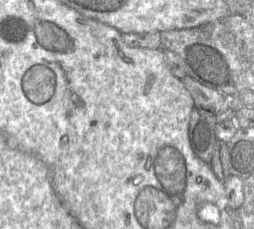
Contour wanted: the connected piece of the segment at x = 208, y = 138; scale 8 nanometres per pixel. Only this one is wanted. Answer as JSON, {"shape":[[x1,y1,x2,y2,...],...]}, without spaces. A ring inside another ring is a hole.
{"shape":[[194,108,190,115,189,140,191,147,201,160,211,165,216,145,215,114,202,108]]}

